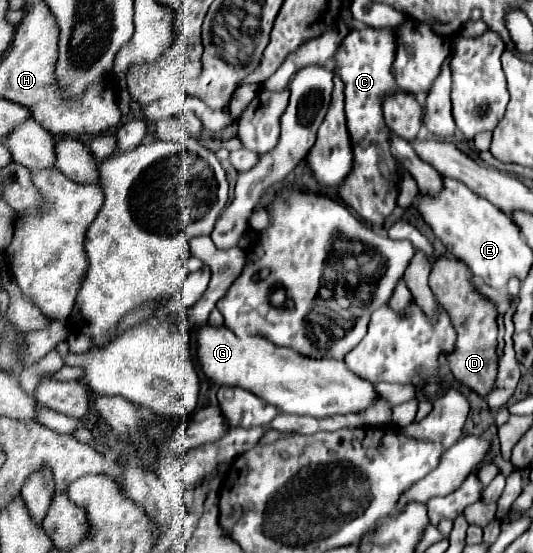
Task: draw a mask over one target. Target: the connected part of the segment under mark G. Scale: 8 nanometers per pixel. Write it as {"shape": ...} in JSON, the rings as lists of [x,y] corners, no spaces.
{"shape":[[[204,325],[198,331],[198,361],[202,371],[214,383],[230,383],[246,387],[260,399],[292,415],[332,417],[348,415],[370,409],[382,399],[374,385],[354,375],[344,361],[336,359],[310,359],[294,349],[278,347],[264,337],[240,339],[228,327]]]}

